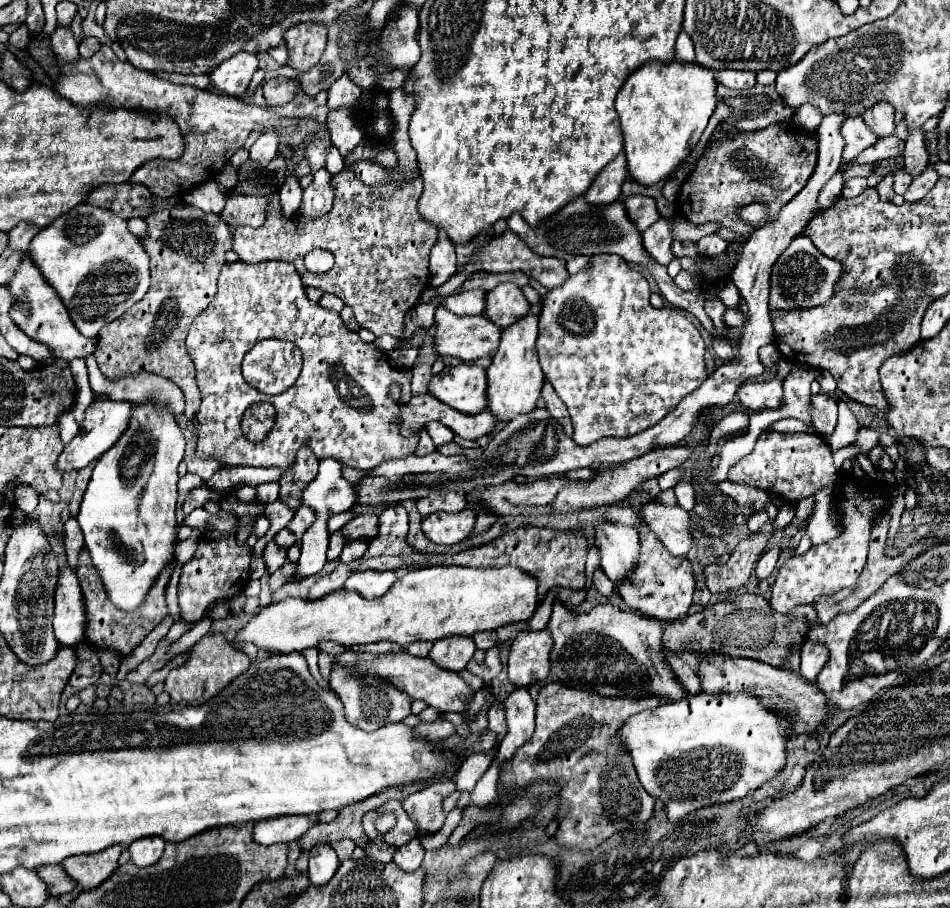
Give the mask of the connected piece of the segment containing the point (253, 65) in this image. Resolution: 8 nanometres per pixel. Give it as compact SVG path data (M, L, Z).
M238 52L230 60L222 62L210 74L210 78L212 78L212 84L218 90L228 92L228 96L242 96L252 80L252 74L256 72L256 68L258 68L256 54Z

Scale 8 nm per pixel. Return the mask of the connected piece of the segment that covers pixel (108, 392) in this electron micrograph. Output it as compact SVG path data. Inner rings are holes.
M88 356L85 362L89 384L96 394L108 396L112 400L124 400L124 402L130 402L130 400L146 402L148 396L152 396L160 404L168 404L174 416L184 412L182 392L170 380L160 378L156 374L138 374L138 376L126 376L120 380L108 380L98 368L94 356Z

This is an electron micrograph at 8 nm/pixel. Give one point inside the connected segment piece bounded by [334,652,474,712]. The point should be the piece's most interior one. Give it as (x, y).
(420, 677)

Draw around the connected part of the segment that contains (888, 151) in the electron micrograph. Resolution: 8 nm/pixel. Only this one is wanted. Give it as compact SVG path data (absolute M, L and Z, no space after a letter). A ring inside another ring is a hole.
M895 136L879 139L848 164L866 164L902 155L905 143Z

